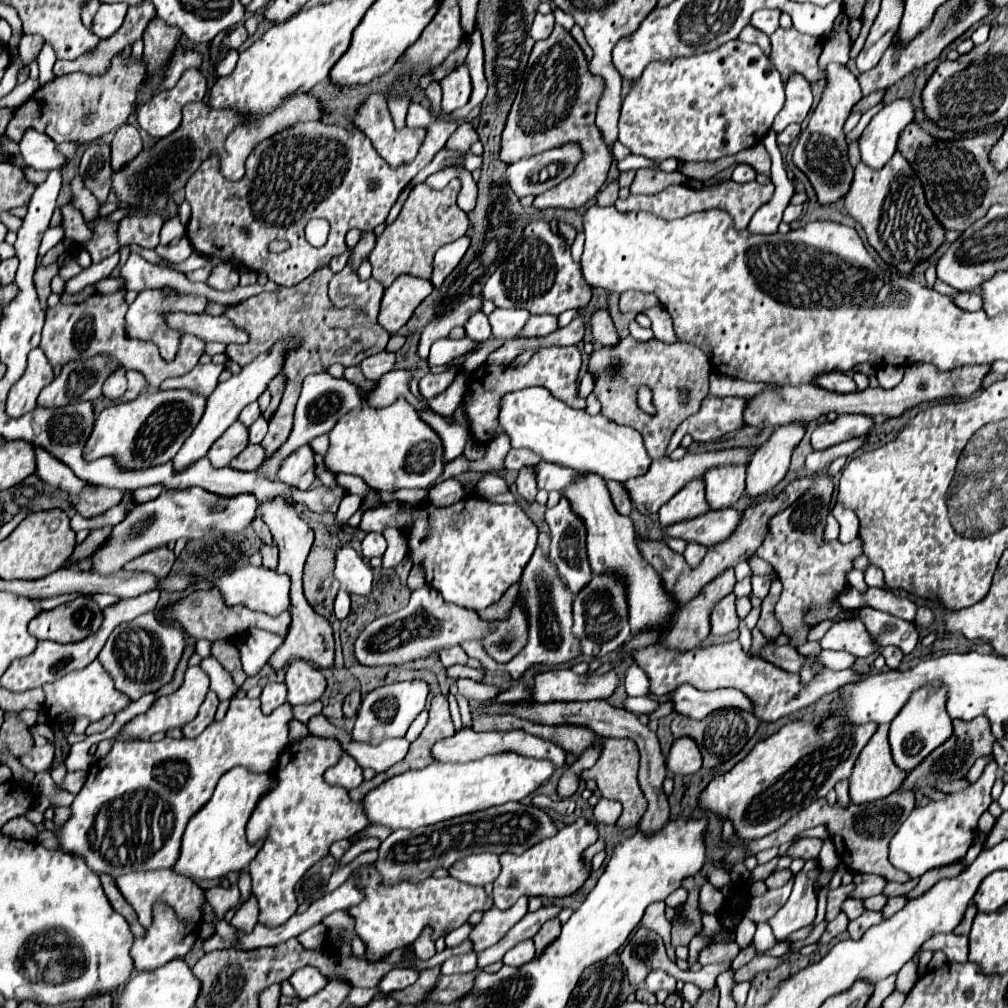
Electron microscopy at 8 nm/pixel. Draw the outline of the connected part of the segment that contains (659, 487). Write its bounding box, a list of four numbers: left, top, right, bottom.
[625,447,757,515]

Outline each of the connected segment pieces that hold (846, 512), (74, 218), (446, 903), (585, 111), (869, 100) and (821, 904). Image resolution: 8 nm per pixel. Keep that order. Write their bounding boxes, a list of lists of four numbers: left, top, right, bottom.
[[831,503,859,543],[61,205,93,245],[349,867,493,961],[501,25,613,209],[851,91,883,113],[813,883,829,926]]

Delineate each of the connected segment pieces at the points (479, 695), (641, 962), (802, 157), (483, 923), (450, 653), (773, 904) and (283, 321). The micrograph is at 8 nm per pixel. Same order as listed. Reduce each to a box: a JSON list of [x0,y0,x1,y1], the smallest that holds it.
[[457,679,503,701],[621,925,681,987],[793,63,861,203],[469,897,529,951],[439,645,483,672],[743,875,795,923],[223,265,391,459]]

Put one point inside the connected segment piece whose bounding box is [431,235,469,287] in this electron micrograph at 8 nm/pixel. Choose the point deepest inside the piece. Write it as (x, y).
(447, 258)

